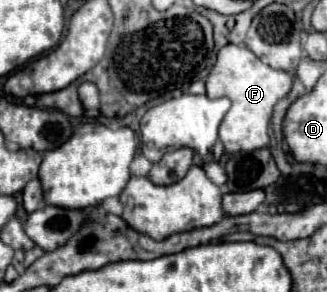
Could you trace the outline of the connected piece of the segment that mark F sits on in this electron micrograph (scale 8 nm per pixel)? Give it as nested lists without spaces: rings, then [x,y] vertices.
[[[227,44],[219,50],[217,62],[207,76],[207,96],[221,98],[227,96],[233,104],[219,126],[219,140],[225,146],[225,152],[249,152],[269,146],[269,122],[273,108],[283,100],[293,86],[293,76],[283,70],[275,70],[263,64],[251,50],[245,46]]]

